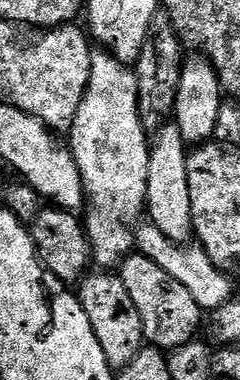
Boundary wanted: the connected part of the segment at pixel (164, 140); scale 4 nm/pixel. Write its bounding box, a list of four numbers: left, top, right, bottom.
[146,122,193,242]

